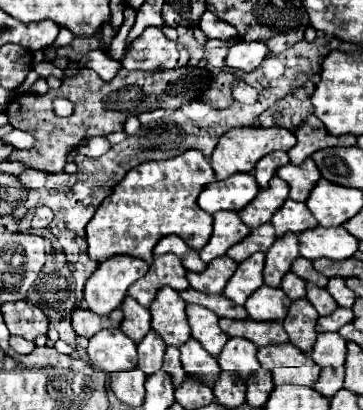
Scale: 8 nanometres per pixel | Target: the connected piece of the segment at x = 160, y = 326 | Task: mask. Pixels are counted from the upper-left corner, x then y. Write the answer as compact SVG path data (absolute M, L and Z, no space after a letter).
M170 286L158 290L158 296L150 306L152 328L162 336L168 346L182 346L190 338L184 308L186 302Z

